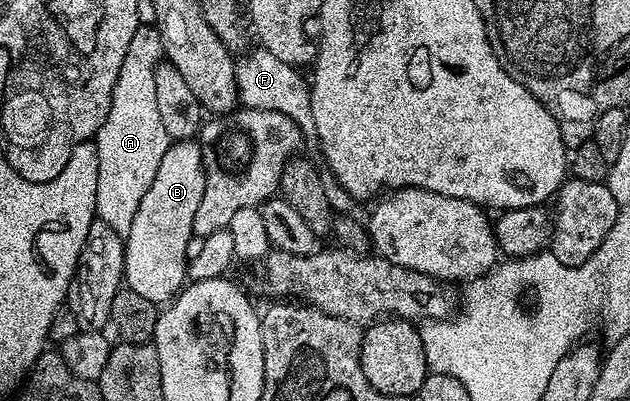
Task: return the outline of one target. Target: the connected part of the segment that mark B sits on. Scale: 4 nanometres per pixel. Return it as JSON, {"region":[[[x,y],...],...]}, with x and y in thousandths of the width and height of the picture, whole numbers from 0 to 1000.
{"region":[[[276,352],[260,382],[254,401],[254,421],[248,421],[248,441],[241,461],[235,461],[235,481],[222,499],[216,521],[216,541],[210,541],[210,561],[197,581],[200,628],[197,631],[197,706],[210,731],[222,731],[222,741],[235,741],[235,751],[263,761],[276,738],[297,713],[298,653],[294,641],[300,594],[308,581],[308,534],[317,511],[317,491],[324,491],[327,469],[327,414],[321,406],[321,359],[314,352]]]}

